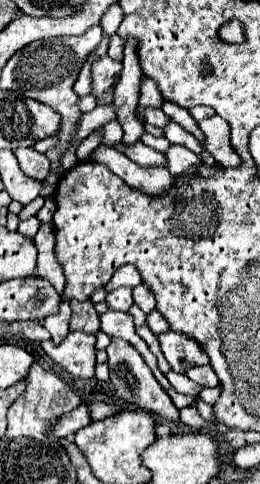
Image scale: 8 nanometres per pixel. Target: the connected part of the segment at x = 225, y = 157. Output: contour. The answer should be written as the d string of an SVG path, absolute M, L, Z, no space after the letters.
M219 115L203 119L197 123L205 135L205 149L213 155L213 159L223 167L239 167L241 157L229 143L229 125Z

